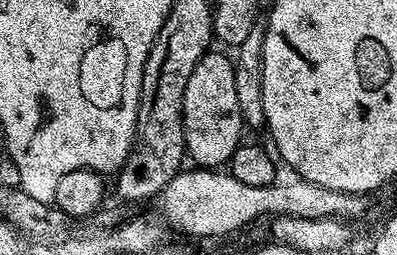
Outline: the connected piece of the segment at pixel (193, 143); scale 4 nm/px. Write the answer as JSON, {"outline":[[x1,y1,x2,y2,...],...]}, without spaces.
{"outline":[[209,50,194,65,190,81,186,81,184,98,184,145,186,155,197,168,220,169,231,160,241,146,240,134,246,131,242,113,238,107,238,93,234,86,233,60,223,55,223,50]]}

